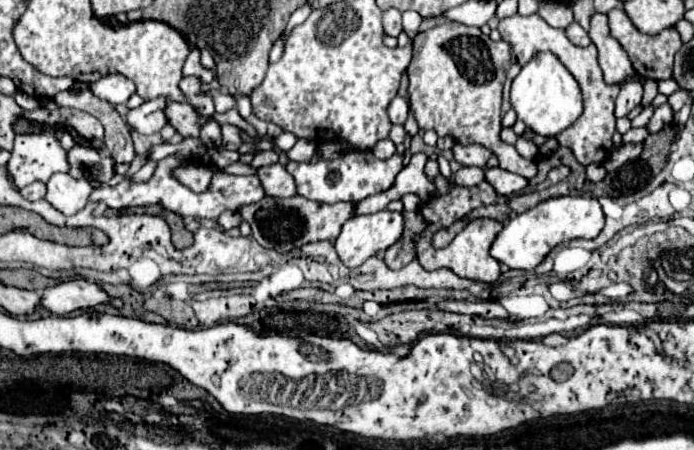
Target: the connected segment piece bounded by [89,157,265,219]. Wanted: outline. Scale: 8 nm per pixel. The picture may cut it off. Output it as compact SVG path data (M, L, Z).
M167 157L167 159L161 159L157 163L157 173L147 181L147 183L129 183L129 181L121 181L119 185L111 187L111 185L105 185L105 187L95 187L93 193L89 195L91 201L95 203L105 203L107 207L111 209L123 209L123 207L137 207L137 205L163 205L165 209L181 215L181 217L209 217L209 219L217 219L221 211L225 209L239 209L241 205L249 205L249 203L257 203L264 196L265 192L256 175L237 176L229 175L229 173L223 173L219 171L217 167L213 167L213 181L211 181L211 187L205 191L205 193L193 193L189 191L187 187L183 187L181 183L177 183L171 175L171 169L181 165L181 163L191 163L195 161L195 157L189 157L189 159L179 159L179 157Z

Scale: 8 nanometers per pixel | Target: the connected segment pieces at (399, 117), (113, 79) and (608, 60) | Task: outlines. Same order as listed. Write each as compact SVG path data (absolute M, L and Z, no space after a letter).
M395 97L389 105L389 119L391 123L399 123L403 125L407 121L407 115L409 115L409 107L407 107L407 101L403 97Z
M107 75L91 83L91 91L99 99L109 101L111 105L119 105L119 103L127 103L127 99L135 93L135 85L123 75Z
M593 13L591 15L589 37L599 51L599 65L601 65L603 79L607 85L617 85L623 79L635 75L629 57L625 55L621 45L609 35L607 13Z

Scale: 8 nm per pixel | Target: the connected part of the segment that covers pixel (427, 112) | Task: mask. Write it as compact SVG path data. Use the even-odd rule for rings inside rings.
M445 21L443 25L437 25L429 31L421 31L413 37L413 59L407 67L409 75L409 107L415 115L417 125L427 131L435 129L439 137L453 137L459 145L473 145L479 143L483 147L489 147L499 159L501 169L523 175L525 179L531 179L537 175L537 163L531 159L521 157L513 145L505 145L499 139L501 131L501 91L505 83L507 69L511 65L509 45L505 41L491 41L489 35L483 35L477 27L467 27L455 21Z

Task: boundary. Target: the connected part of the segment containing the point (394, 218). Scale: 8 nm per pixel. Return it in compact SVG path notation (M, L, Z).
M385 209L373 215L351 217L335 241L335 251L343 265L359 267L369 257L391 247L401 237L401 233L401 213L391 213Z

